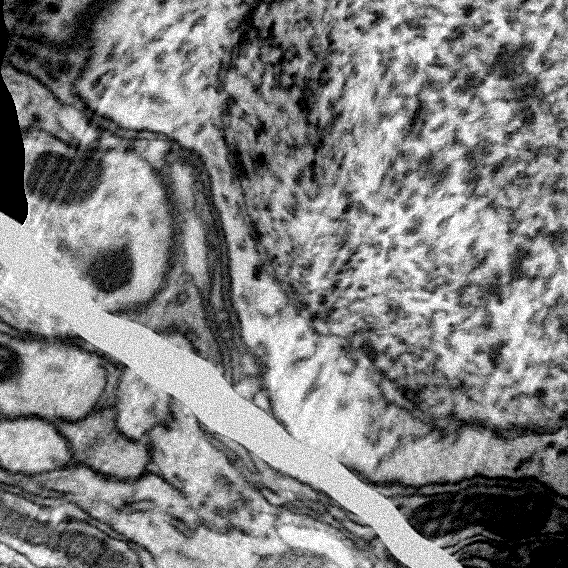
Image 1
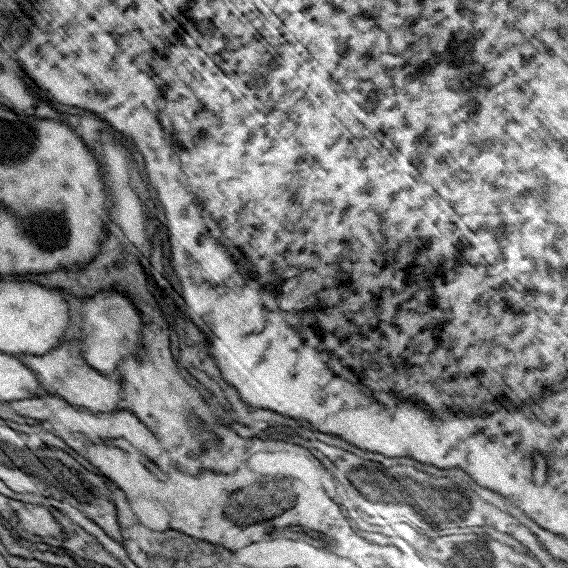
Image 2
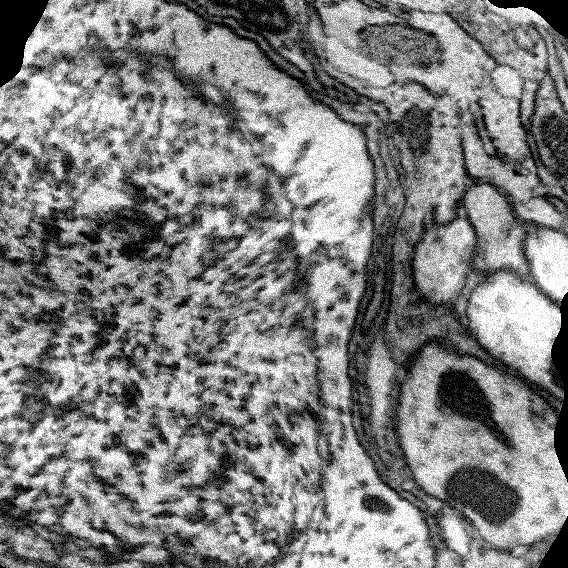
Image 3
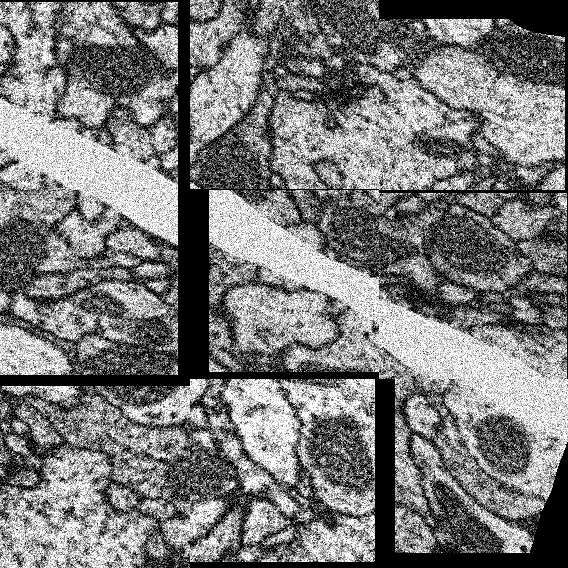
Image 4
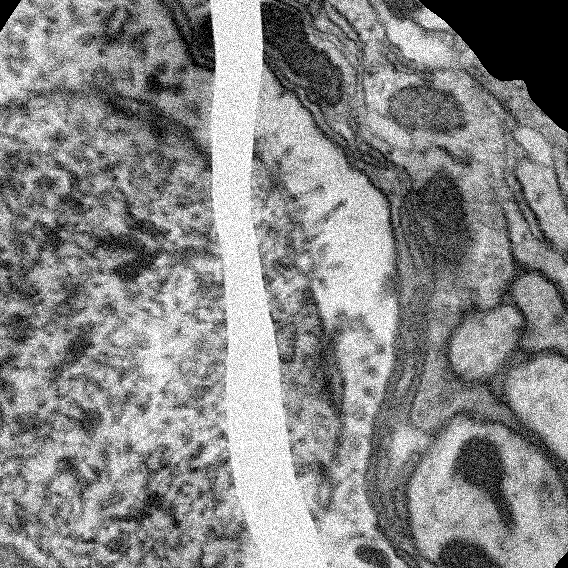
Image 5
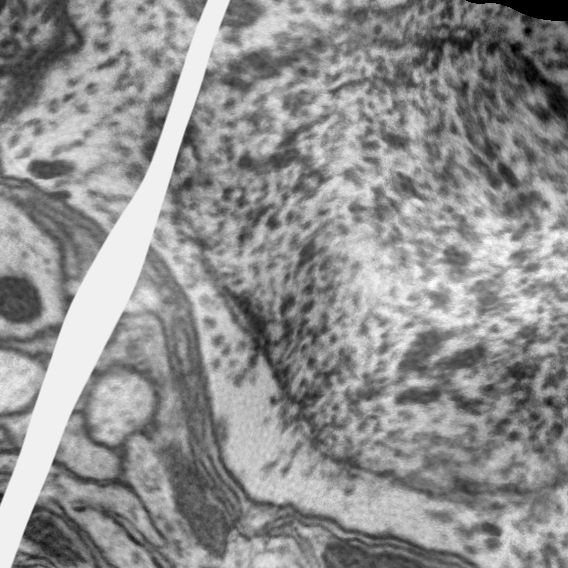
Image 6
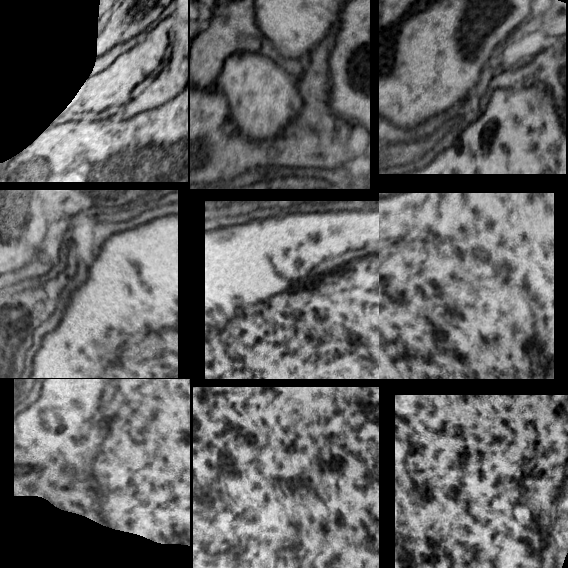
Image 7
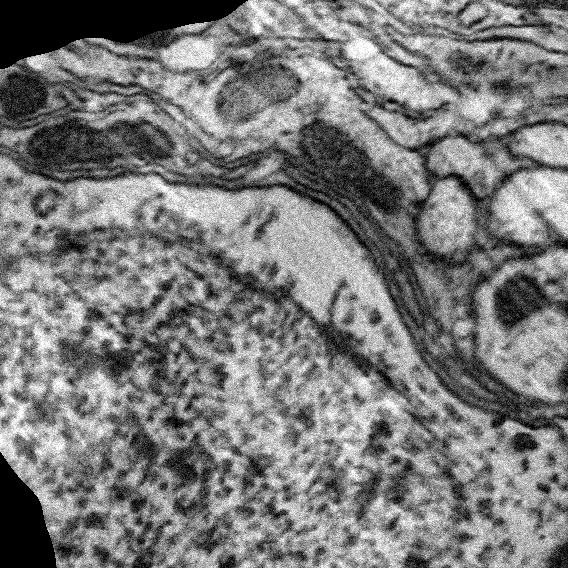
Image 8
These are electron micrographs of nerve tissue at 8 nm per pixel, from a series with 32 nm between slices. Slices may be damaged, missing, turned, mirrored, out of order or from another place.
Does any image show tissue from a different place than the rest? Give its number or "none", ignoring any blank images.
4

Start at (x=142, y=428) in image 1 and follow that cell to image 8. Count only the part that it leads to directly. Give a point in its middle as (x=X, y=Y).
(x=448, y=218)

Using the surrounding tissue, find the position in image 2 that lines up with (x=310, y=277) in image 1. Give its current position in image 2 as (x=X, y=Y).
(x=261, y=238)

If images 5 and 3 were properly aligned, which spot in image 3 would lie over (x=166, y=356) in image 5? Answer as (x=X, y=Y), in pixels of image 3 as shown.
(x=179, y=323)

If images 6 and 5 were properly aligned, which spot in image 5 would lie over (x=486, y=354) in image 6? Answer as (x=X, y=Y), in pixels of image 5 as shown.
(x=95, y=238)

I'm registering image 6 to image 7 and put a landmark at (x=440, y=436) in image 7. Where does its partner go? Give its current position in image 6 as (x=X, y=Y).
(x=382, y=161)

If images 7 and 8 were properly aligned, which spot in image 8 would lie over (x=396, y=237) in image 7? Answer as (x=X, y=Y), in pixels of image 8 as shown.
(x=421, y=415)

